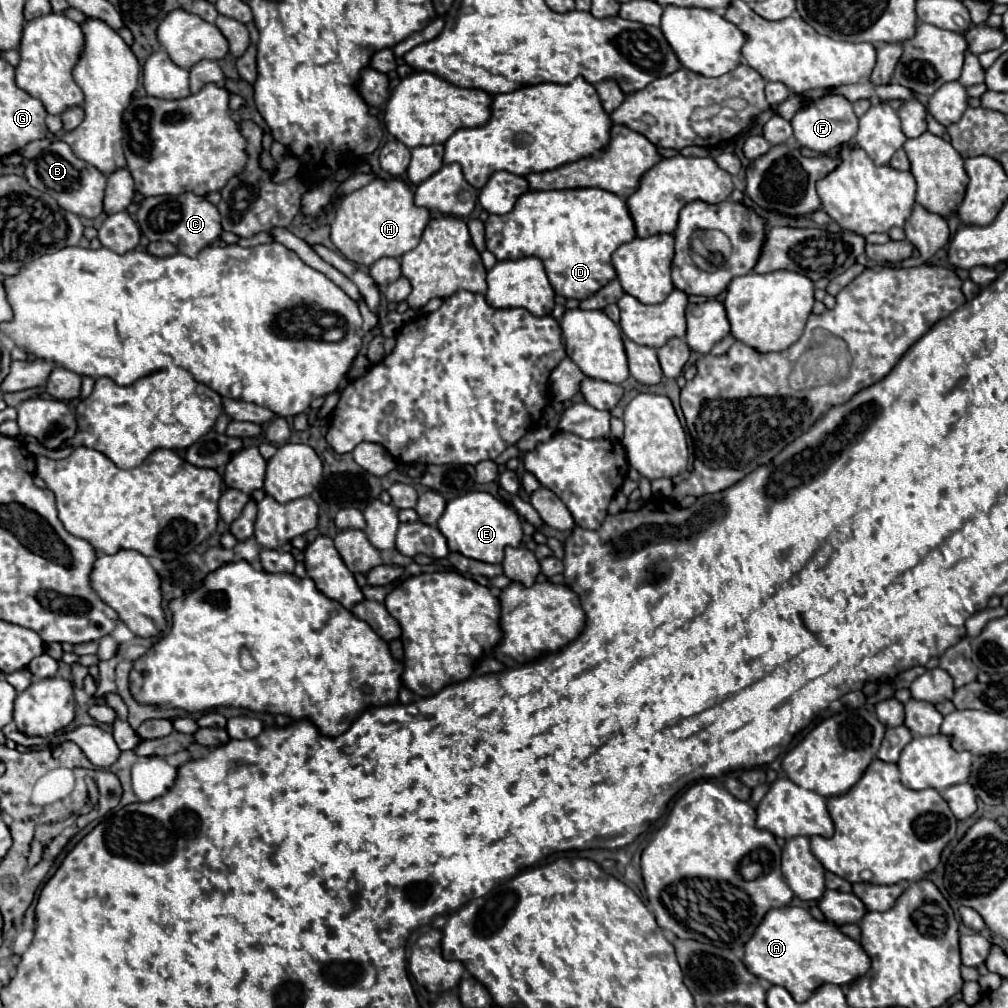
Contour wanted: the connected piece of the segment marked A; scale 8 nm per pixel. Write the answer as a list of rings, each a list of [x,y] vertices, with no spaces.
[[[782,907],[768,911],[752,939],[744,945],[744,963],[750,973],[772,985],[782,985],[798,1003],[802,1003],[824,983],[850,987],[868,971],[872,959],[864,955],[858,941],[844,935],[836,925],[816,921],[802,907]]]

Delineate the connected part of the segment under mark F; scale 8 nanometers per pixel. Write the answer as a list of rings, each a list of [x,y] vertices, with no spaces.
[[[828,95],[826,99],[816,99],[814,103],[810,103],[806,109],[798,111],[792,119],[792,129],[794,129],[794,137],[796,141],[812,151],[822,151],[828,153],[834,147],[838,147],[840,143],[846,143],[850,139],[854,139],[856,131],[858,131],[858,117],[852,111],[852,103],[846,101],[840,95]]]

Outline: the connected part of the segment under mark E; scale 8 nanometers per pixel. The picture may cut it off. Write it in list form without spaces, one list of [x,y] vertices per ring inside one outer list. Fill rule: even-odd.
[[[474,491],[448,501],[446,511],[438,521],[438,529],[446,537],[450,551],[484,563],[502,563],[504,547],[518,547],[522,541],[522,525],[518,513],[504,501],[484,491]]]

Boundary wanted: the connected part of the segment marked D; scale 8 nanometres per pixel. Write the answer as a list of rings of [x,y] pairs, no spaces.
[[[562,189],[562,191],[528,191],[526,195],[522,195],[518,201],[516,201],[516,207],[506,213],[506,215],[490,215],[488,221],[486,221],[486,249],[492,251],[496,255],[498,261],[504,261],[504,259],[520,259],[520,257],[528,257],[528,255],[534,255],[538,259],[542,259],[544,263],[544,269],[546,269],[546,275],[554,287],[554,291],[562,297],[572,297],[572,299],[586,299],[590,295],[594,295],[596,291],[600,291],[604,285],[608,285],[612,279],[616,279],[616,269],[612,267],[612,253],[632,241],[636,237],[636,227],[634,227],[634,221],[630,217],[630,211],[628,211],[628,205],[622,197],[610,193],[610,191],[604,191],[604,189]]]

